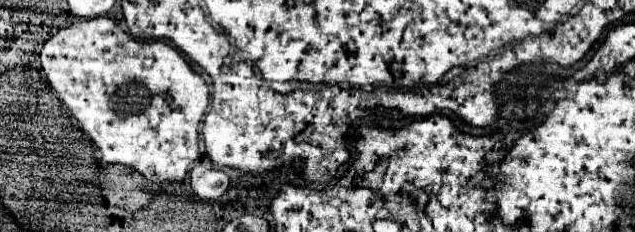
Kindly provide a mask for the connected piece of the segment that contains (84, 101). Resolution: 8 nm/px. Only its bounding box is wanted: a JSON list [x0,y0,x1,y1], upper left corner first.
[41,17,209,181]

